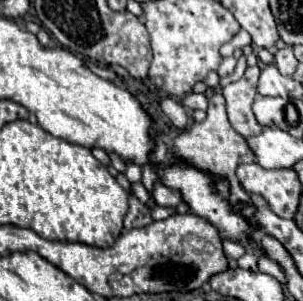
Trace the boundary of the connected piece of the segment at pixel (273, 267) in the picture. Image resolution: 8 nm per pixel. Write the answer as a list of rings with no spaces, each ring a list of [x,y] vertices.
[[[262,256],[259,258],[258,269],[260,272],[273,276],[283,285],[287,282],[283,271],[279,268],[277,263],[267,257]]]

